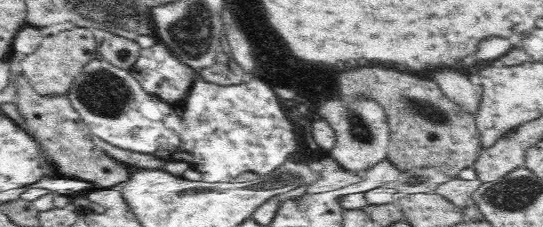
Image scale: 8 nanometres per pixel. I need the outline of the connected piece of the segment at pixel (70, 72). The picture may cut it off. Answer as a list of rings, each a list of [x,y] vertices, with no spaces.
[[[77,26],[56,35],[45,36],[41,45],[21,60],[20,71],[36,95],[66,95],[74,77],[83,69],[84,64],[96,56],[96,50],[97,39],[91,29]]]

